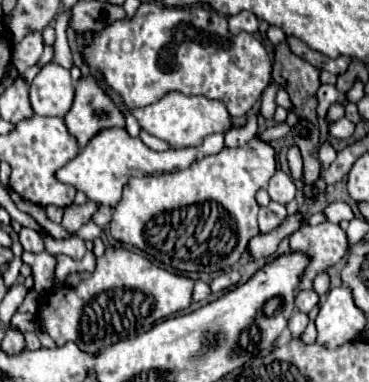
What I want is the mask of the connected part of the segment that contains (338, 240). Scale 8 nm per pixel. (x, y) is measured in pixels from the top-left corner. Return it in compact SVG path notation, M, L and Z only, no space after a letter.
M306 224L294 232L290 240L290 252L302 252L310 260L306 272L302 272L298 290L310 290L314 276L322 270L328 270L332 264L338 264L344 258L346 250L348 240L344 240L344 230L338 224Z

